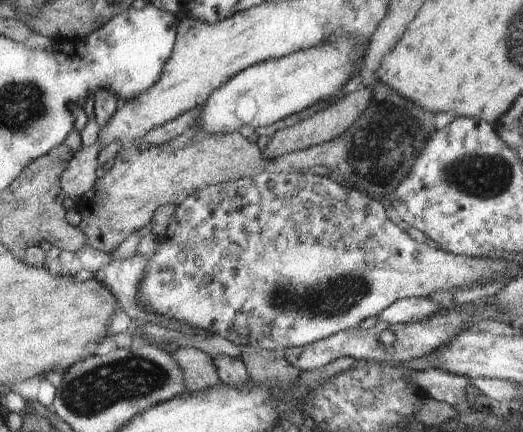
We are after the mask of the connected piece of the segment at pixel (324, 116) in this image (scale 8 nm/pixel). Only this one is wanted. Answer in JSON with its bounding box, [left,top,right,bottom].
[261,86,372,161]

